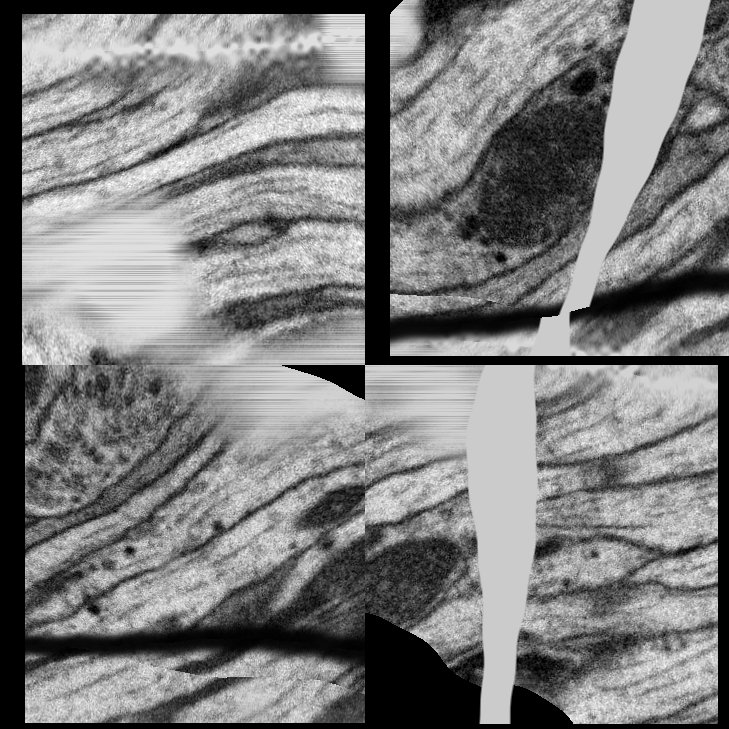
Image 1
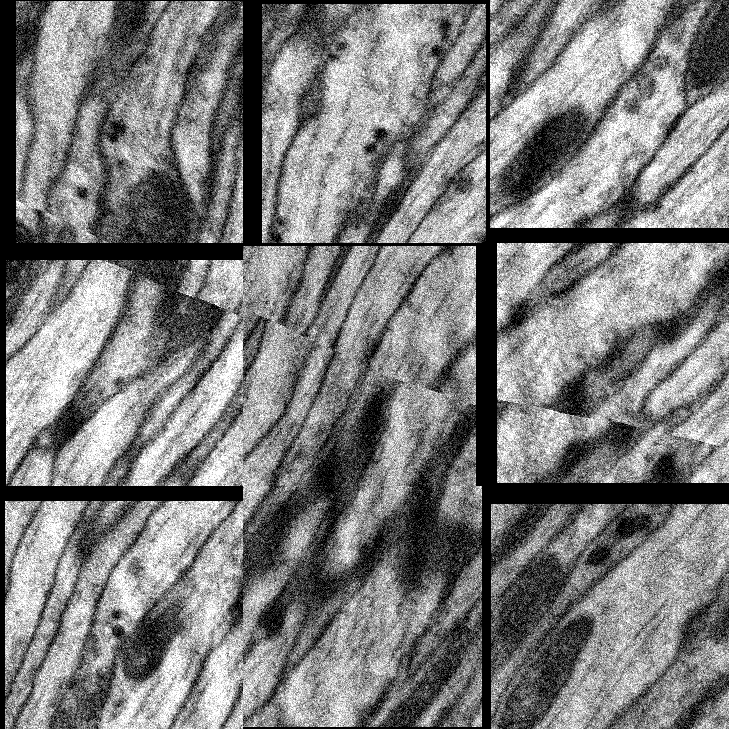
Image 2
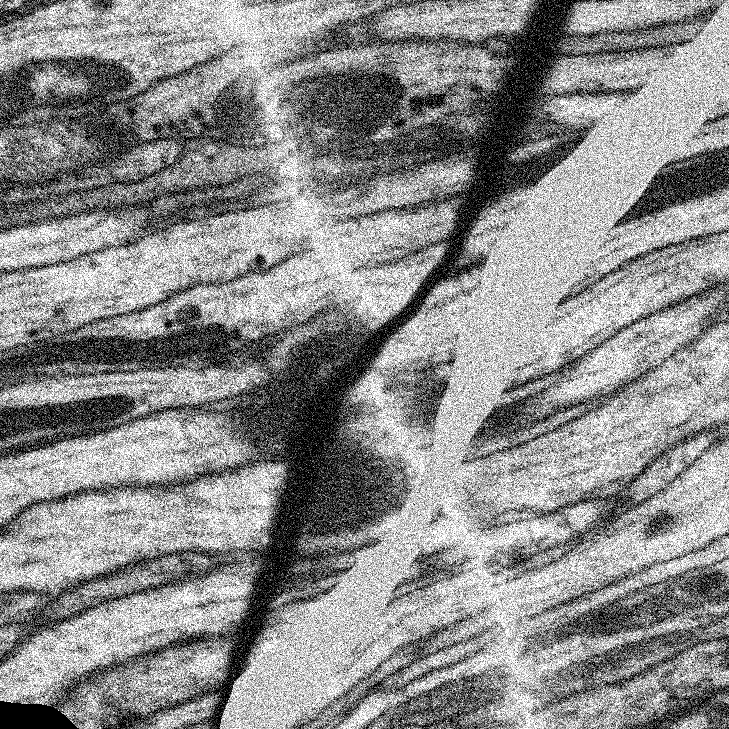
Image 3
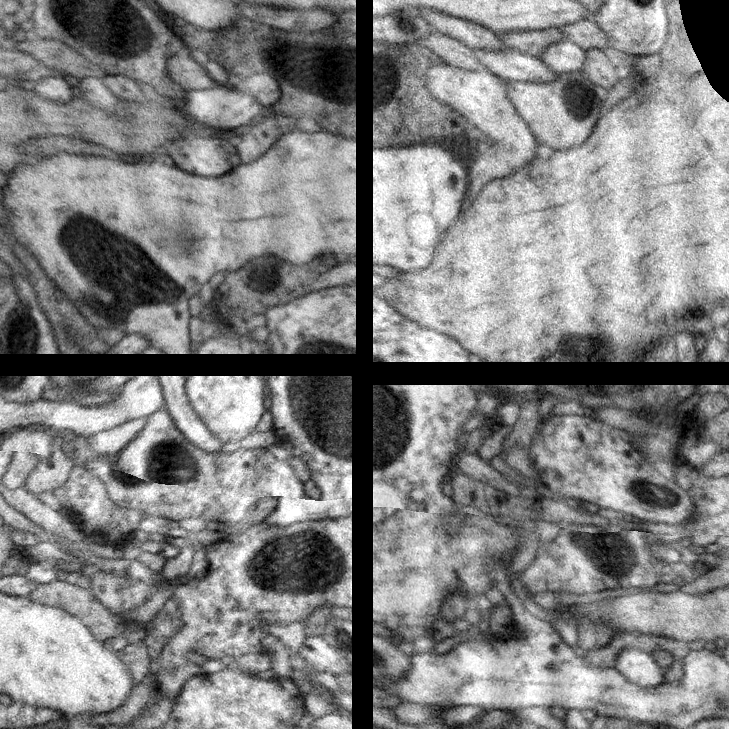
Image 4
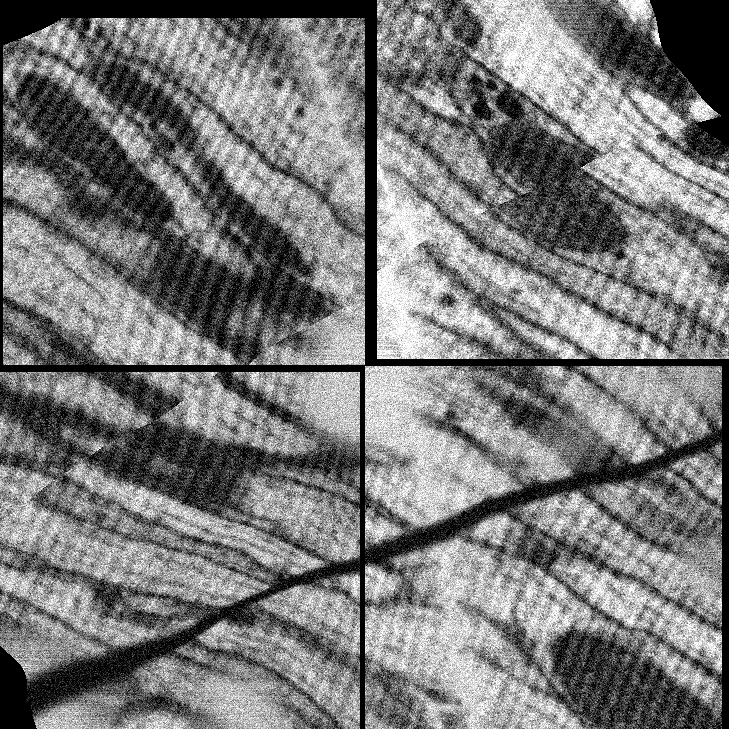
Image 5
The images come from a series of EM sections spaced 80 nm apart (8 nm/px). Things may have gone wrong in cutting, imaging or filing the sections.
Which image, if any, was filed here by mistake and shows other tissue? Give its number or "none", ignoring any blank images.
4

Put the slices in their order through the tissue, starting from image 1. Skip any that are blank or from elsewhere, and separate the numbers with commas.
1, 5, 3, 2

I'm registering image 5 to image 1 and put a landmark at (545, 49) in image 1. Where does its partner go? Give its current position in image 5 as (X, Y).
(550, 87)

